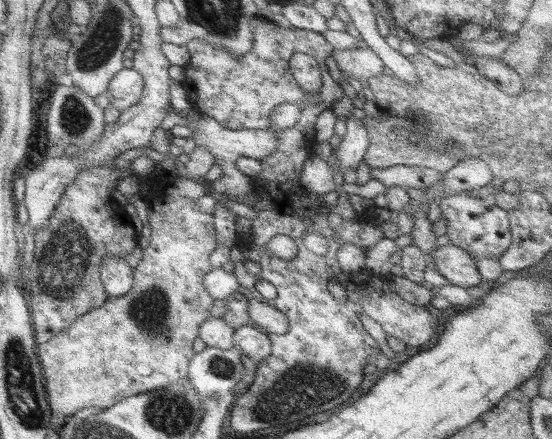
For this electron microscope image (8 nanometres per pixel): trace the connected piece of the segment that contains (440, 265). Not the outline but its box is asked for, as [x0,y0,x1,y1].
[429,245,480,288]

